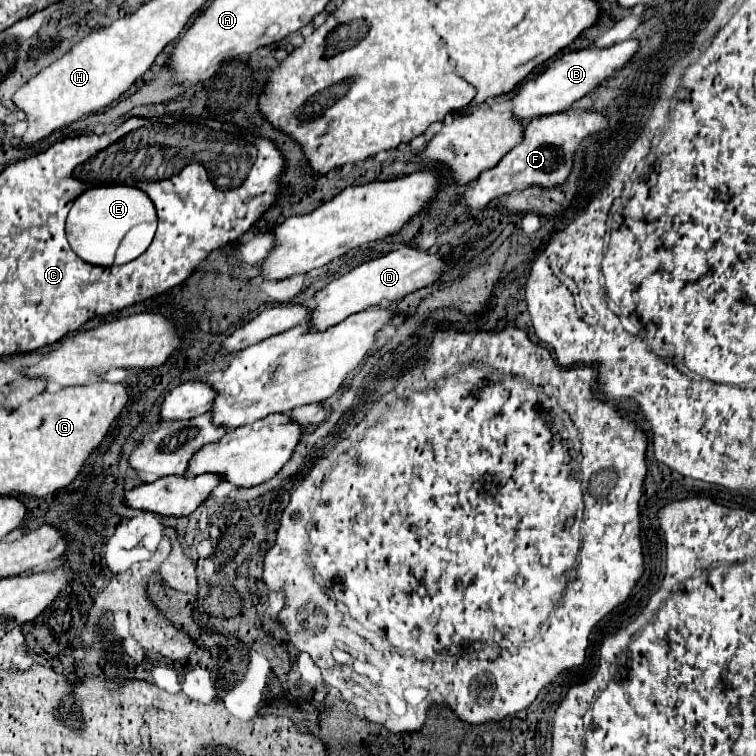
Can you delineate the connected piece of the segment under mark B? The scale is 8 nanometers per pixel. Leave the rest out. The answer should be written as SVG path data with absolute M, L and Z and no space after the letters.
M626 39L610 47L586 47L580 51L564 53L562 57L554 59L546 67L546 71L542 71L536 79L528 79L518 87L512 99L514 115L518 119L530 121L540 115L550 115L550 113L570 109L578 99L582 99L584 95L594 91L598 85L608 81L618 69L626 67L632 61L632 57L638 53L638 47L640 47L638 39Z

